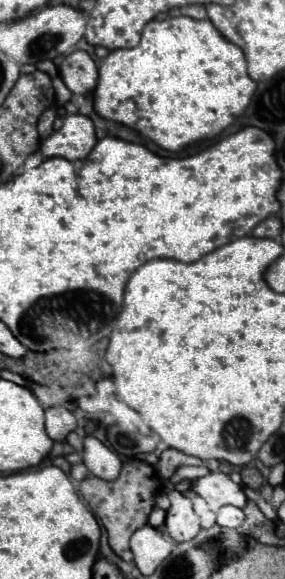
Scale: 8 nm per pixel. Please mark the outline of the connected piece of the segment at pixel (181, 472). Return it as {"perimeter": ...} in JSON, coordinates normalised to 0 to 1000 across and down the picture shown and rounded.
{"perimeter":[[[702,803],[702,807],[632,807],[611,824],[618,827],[639,827],[639,824],[709,824],[723,817],[730,817],[730,810],[716,803]]]}

